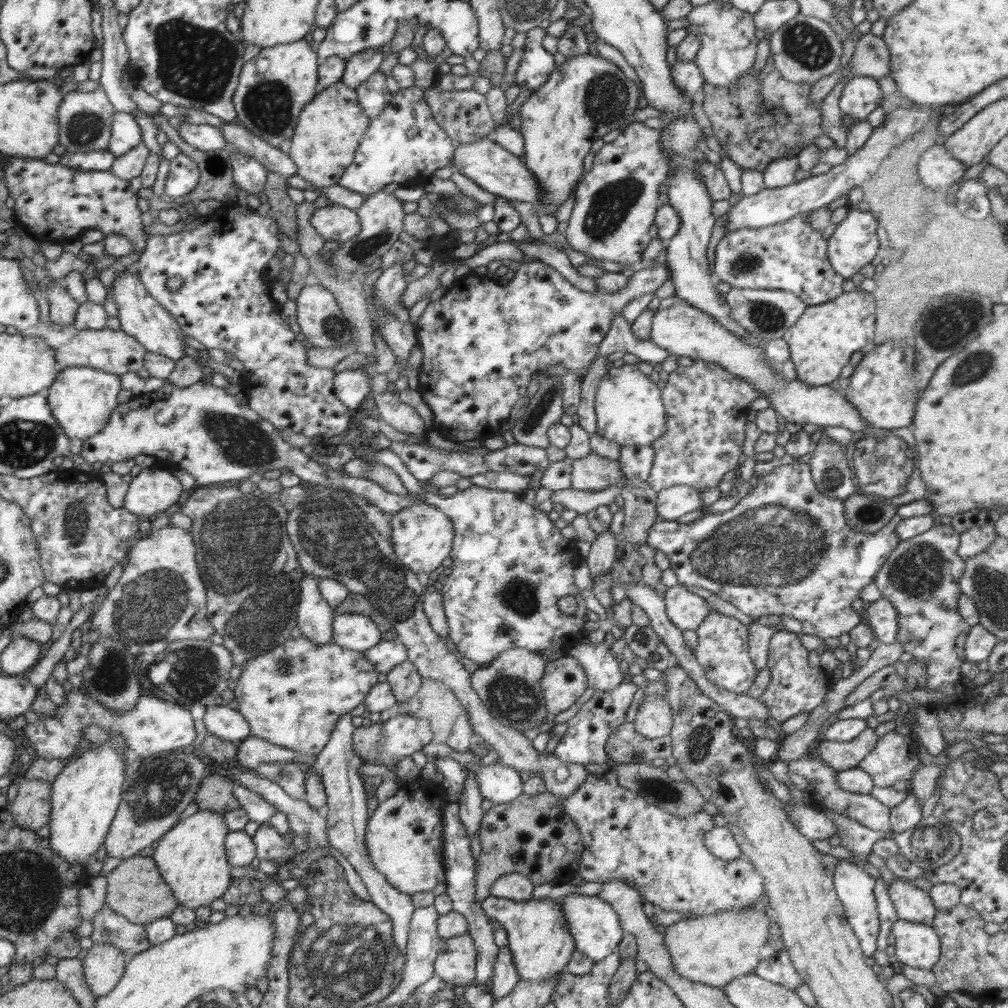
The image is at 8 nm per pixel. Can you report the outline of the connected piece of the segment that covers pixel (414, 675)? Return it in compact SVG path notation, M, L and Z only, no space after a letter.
M408 660L394 666L387 677L390 691L396 697L397 704L404 703L404 701L408 701L408 698L414 697L423 682L423 676L418 674L418 669Z

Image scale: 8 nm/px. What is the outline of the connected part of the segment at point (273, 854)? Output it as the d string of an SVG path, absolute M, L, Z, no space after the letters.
M262 823L256 833L251 836L256 845L256 856L262 860L274 860L274 862L287 863L296 860L294 845L288 843L284 837L276 831L276 825Z

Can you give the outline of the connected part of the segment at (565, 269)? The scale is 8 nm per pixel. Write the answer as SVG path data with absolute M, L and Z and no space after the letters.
M502 232L497 234L498 242L508 242L513 241L513 243L526 255L533 256L533 258L538 258L544 264L549 267L555 268L556 272L560 276L566 278L575 288L584 291L584 293L596 293L596 284L594 284L594 279L587 278L586 276L581 276L578 270L572 266L568 255L561 251L560 249L548 245L541 240L540 245L533 243L519 243L510 238L510 234L507 232Z

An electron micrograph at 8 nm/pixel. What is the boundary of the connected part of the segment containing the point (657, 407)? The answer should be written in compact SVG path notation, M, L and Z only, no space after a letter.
M624 363L607 370L595 394L595 414L597 432L620 445L652 446L668 422L660 388L638 370L637 364Z

